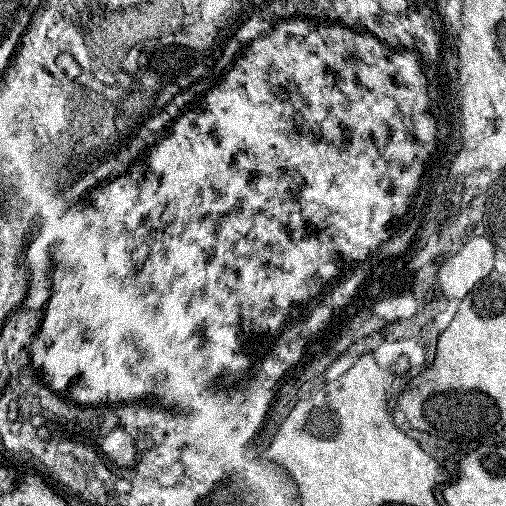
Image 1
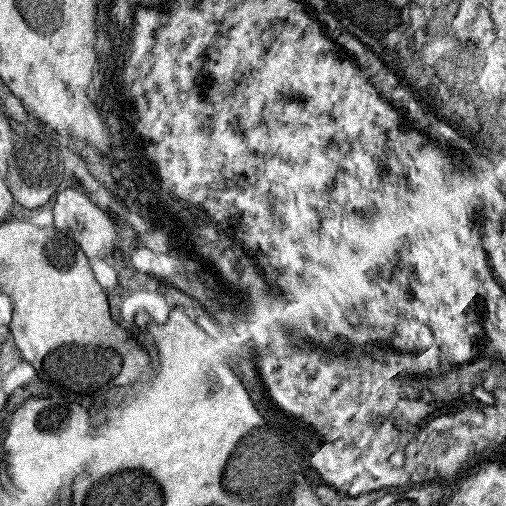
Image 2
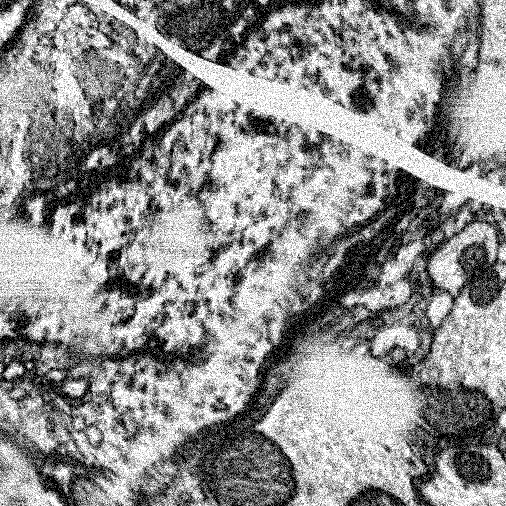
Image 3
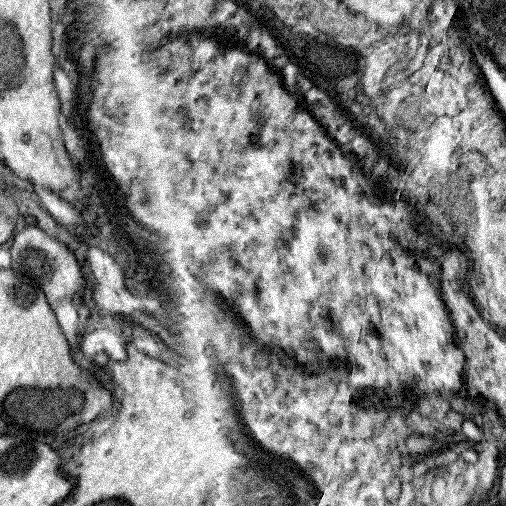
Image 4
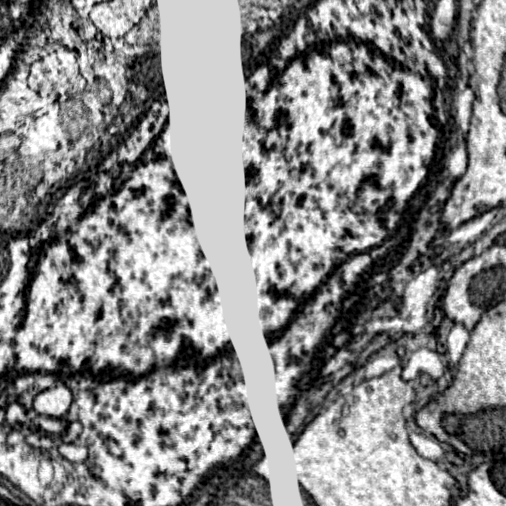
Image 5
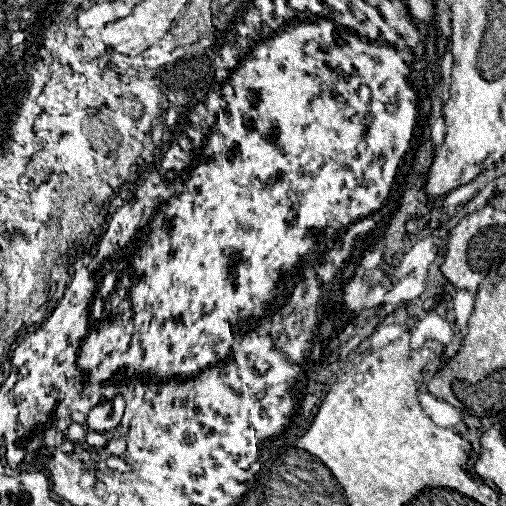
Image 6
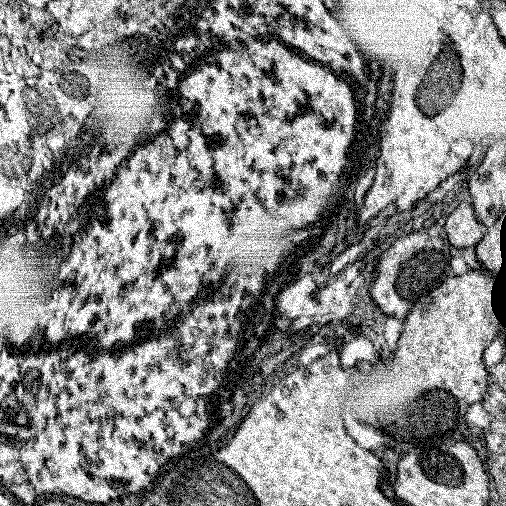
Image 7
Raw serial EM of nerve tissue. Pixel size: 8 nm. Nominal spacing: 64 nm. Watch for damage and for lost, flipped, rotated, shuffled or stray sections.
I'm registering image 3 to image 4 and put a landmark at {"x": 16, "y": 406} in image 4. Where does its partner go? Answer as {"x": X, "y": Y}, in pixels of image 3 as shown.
{"x": 477, "y": 413}

